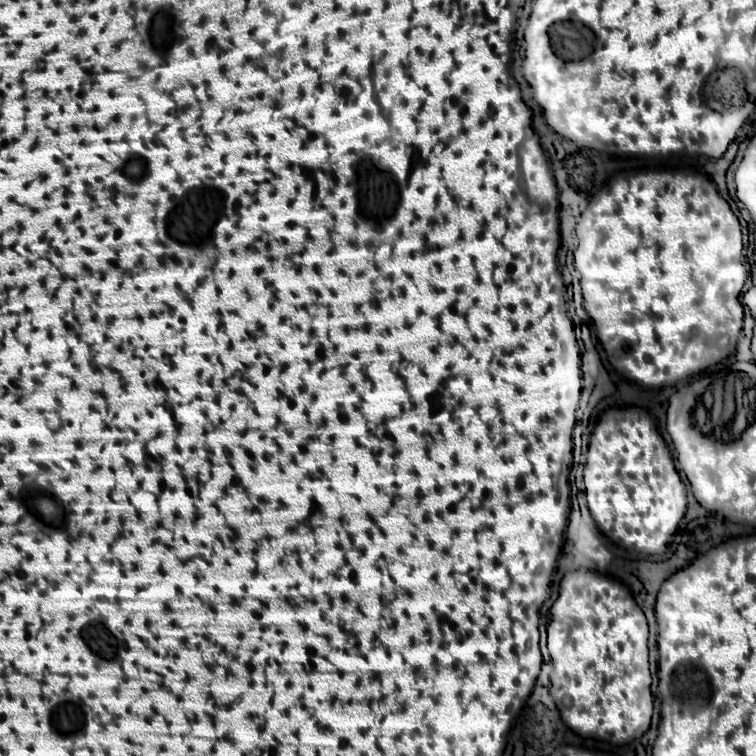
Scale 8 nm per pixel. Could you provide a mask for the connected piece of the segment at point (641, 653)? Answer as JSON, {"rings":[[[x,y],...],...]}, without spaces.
{"rings":[[[590,570],[566,572],[560,584],[560,596],[550,608],[548,650],[552,656],[550,696],[560,710],[560,718],[570,730],[582,738],[616,744],[628,744],[648,732],[654,708],[648,684],[648,622],[640,606],[634,602],[632,592],[622,582],[604,578]]]}

